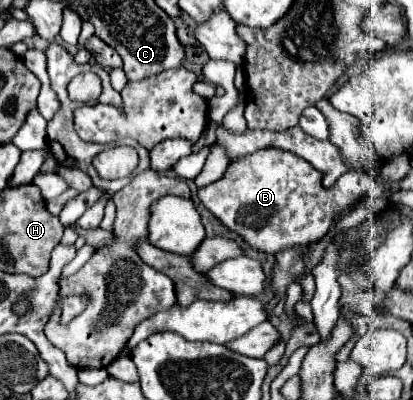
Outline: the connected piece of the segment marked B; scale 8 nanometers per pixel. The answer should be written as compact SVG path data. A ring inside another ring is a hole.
M258 149L232 161L222 179L198 189L198 197L206 209L228 229L240 233L246 243L274 255L286 247L302 247L322 239L334 215L350 207L374 185L370 175L348 171L334 187L326 189L322 185L322 173L306 163L306 159L284 149Z

